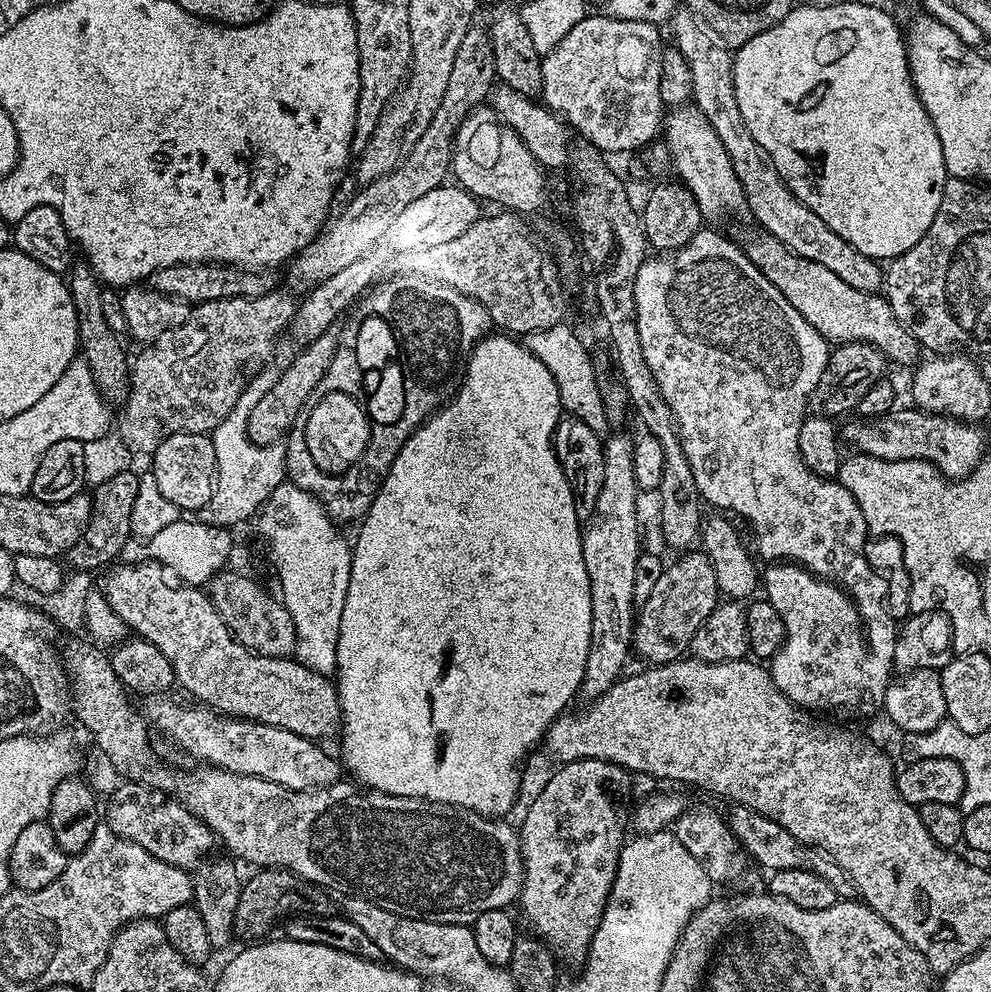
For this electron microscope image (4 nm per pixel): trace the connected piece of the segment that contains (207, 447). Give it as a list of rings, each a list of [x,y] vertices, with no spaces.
[[[179,432],[170,434],[151,453],[152,468],[150,474],[154,482],[158,482],[162,495],[170,498],[174,506],[178,506],[185,513],[199,513],[210,502],[212,492],[216,488],[216,459],[211,435],[203,432]]]

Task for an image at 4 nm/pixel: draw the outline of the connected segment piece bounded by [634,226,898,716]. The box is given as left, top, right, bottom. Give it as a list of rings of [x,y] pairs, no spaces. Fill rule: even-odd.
[[[702,227],[685,245],[677,249],[674,255],[653,255],[645,259],[640,267],[640,273],[634,282],[634,302],[642,355],[646,358],[646,366],[650,366],[658,382],[662,398],[666,398],[676,420],[680,444],[684,447],[686,462],[690,462],[690,470],[694,470],[694,482],[698,482],[701,497],[716,507],[713,509],[729,508],[730,511],[745,516],[749,520],[745,521],[756,533],[758,556],[762,561],[762,592],[764,588],[763,595],[772,603],[774,610],[782,614],[782,622],[786,626],[786,638],[780,647],[780,653],[770,661],[770,671],[778,690],[787,700],[804,710],[821,708],[824,712],[849,712],[852,716],[872,716],[883,709],[886,690],[894,676],[892,659],[898,624],[888,612],[888,582],[881,573],[868,565],[868,559],[864,557],[864,542],[869,539],[870,533],[866,518],[862,518],[862,510],[850,490],[846,490],[839,482],[829,482],[825,477],[814,474],[810,466],[802,462],[802,454],[798,450],[798,430],[802,430],[802,422],[809,411],[814,386],[818,386],[818,378],[822,378],[822,370],[826,370],[830,344],[822,334],[818,334],[818,330],[814,330],[814,326],[810,326],[810,322],[806,322],[806,318],[802,318],[802,314],[798,314],[798,310],[794,310],[794,306],[790,306],[790,302],[786,302],[786,298],[782,298],[782,290],[778,290],[778,286],[774,286],[770,278],[766,278],[762,270],[758,270],[758,266],[750,262],[750,258],[746,258],[739,244],[729,237],[728,241],[726,237],[719,236],[712,228],[715,227]],[[688,272],[740,272],[742,279],[752,280],[752,297],[744,304],[744,314],[735,316],[734,313],[727,312],[725,298],[711,292],[704,284],[698,285],[692,292],[692,276]]]

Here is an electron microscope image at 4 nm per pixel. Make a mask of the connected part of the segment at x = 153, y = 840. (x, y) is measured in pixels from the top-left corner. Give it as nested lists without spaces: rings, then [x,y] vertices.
[[[120,782],[108,800],[106,823],[114,834],[142,846],[154,858],[175,868],[195,869],[212,851],[214,837],[207,826],[186,806],[166,792],[159,792],[148,784],[139,782]]]

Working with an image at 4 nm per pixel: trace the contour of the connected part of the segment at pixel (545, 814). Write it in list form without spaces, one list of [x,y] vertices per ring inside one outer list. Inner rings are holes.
[[[575,760],[569,764],[559,765],[555,769],[557,772],[549,778],[544,784],[544,789],[532,800],[532,805],[528,808],[528,813],[524,816],[524,825],[518,828],[521,858],[524,861],[524,879],[521,882],[520,894],[518,897],[518,907],[524,911],[524,916],[528,919],[528,924],[533,928],[540,940],[552,950],[561,961],[569,960],[575,966],[583,965],[588,958],[588,948],[592,944],[592,939],[596,933],[596,928],[600,925],[600,920],[604,916],[604,908],[608,905],[608,899],[614,886],[614,878],[618,870],[620,861],[620,852],[624,849],[626,835],[624,836],[624,827],[627,829],[630,824],[630,804],[628,808],[628,799],[634,796],[633,781],[629,773],[618,764],[611,764],[605,760]]]

